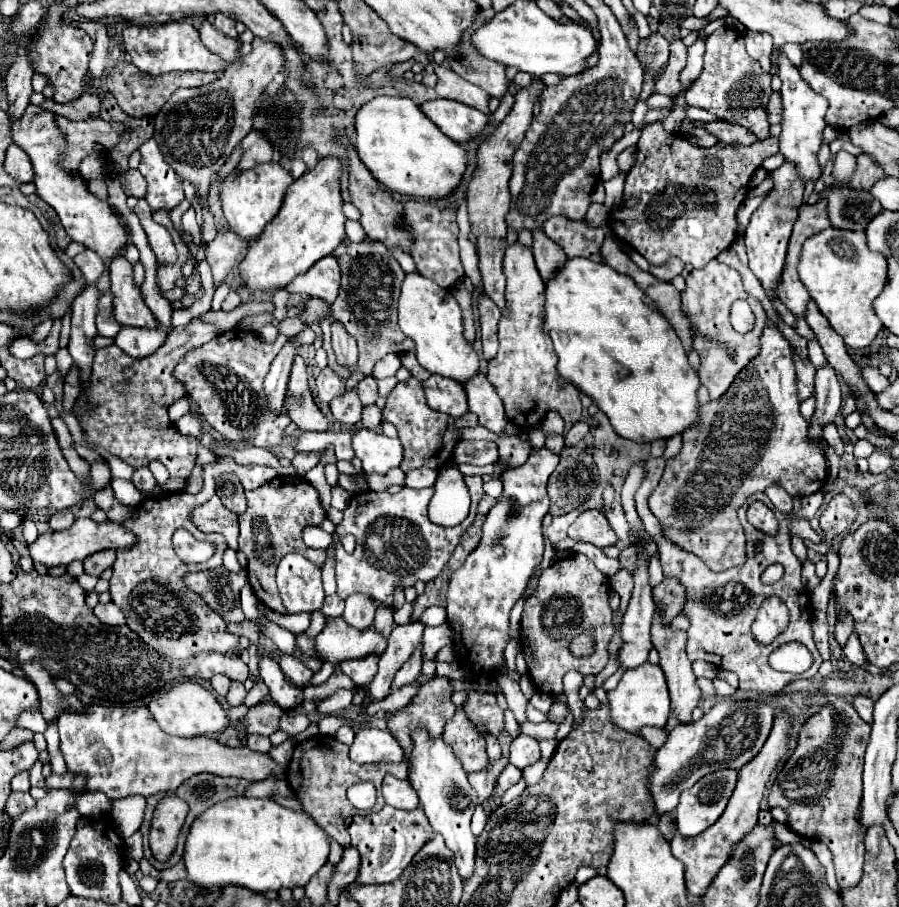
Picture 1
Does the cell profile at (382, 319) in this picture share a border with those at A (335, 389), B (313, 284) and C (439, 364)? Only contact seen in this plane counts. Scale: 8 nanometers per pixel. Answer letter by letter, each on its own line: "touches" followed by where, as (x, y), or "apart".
A: touches (336, 372)
B: touches (340, 278)
C: touches (397, 315)

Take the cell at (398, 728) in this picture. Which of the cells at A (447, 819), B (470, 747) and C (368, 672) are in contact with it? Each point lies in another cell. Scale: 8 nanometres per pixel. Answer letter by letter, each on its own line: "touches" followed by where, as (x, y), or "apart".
A: touches (426, 729)
B: touches (447, 721)
C: apart

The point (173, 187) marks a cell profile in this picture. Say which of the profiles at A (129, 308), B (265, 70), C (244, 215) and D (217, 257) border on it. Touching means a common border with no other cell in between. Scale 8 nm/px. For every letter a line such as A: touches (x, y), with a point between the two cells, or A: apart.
A: apart
B: touches (166, 160)
C: apart
D: apart

